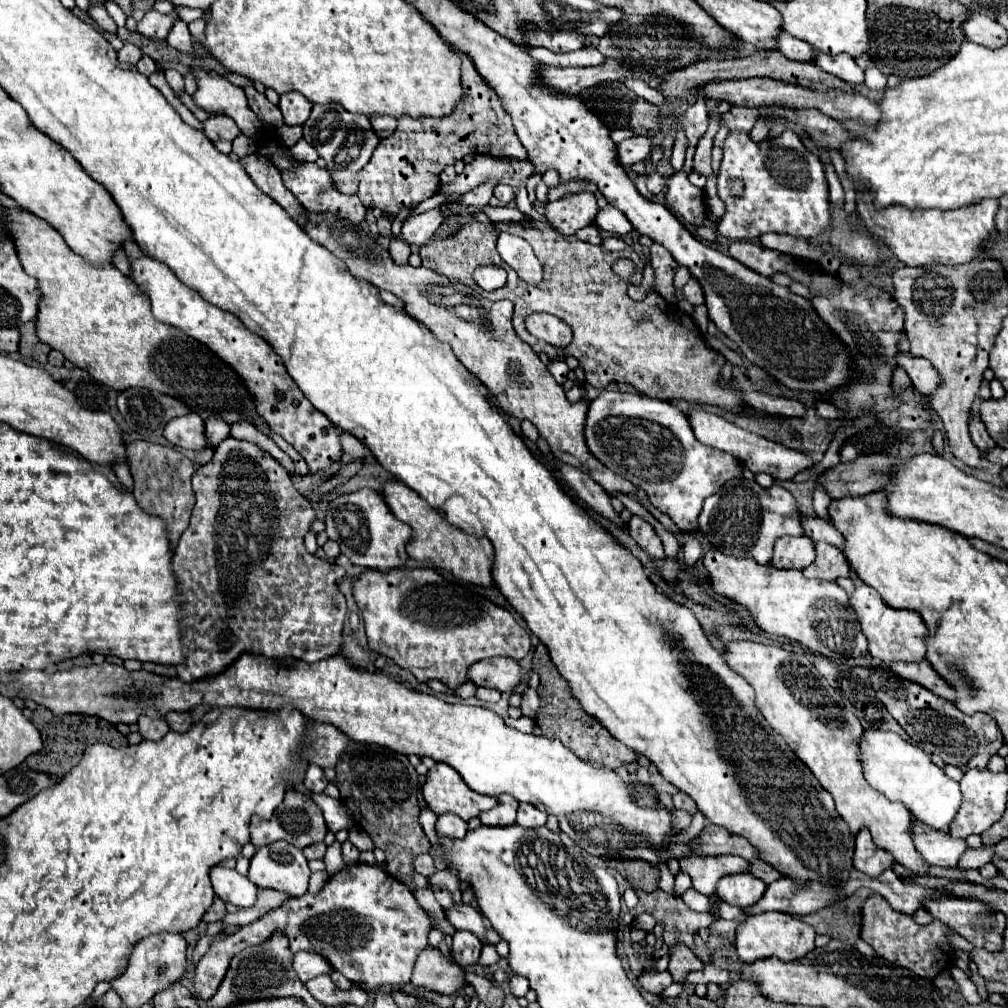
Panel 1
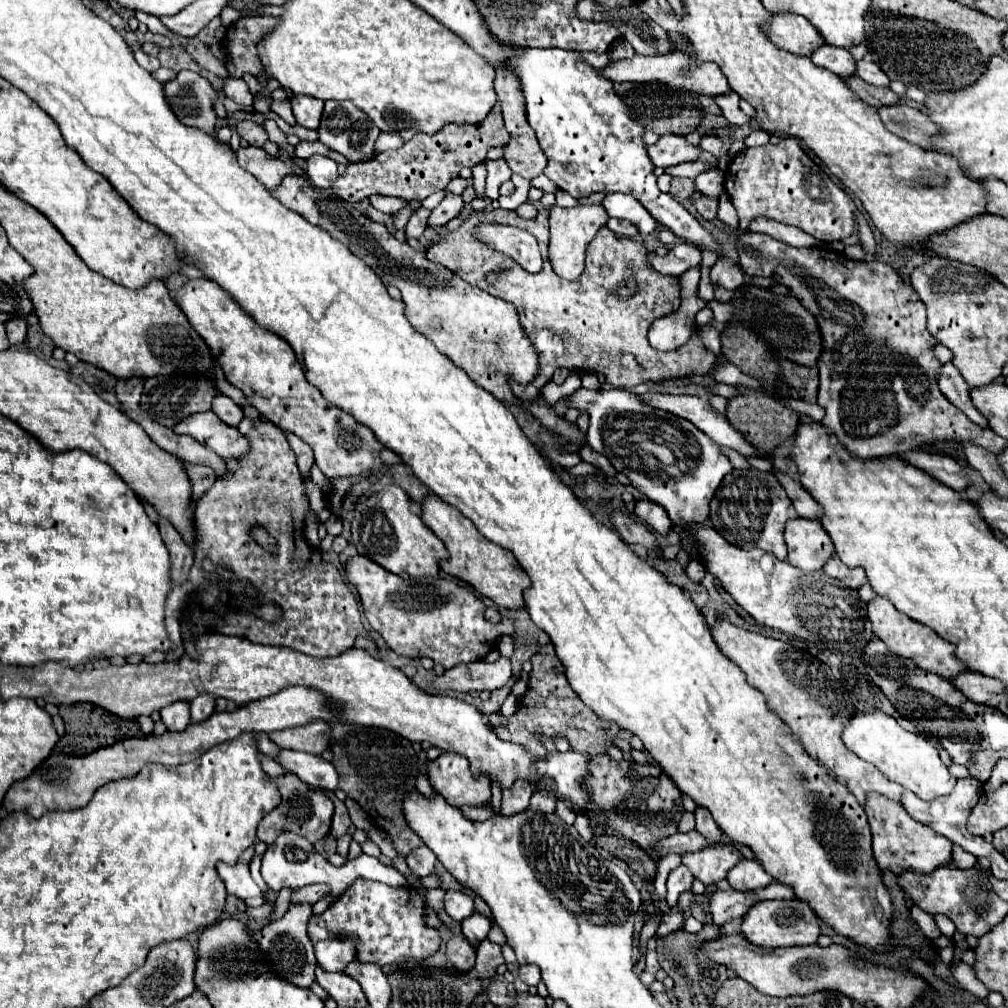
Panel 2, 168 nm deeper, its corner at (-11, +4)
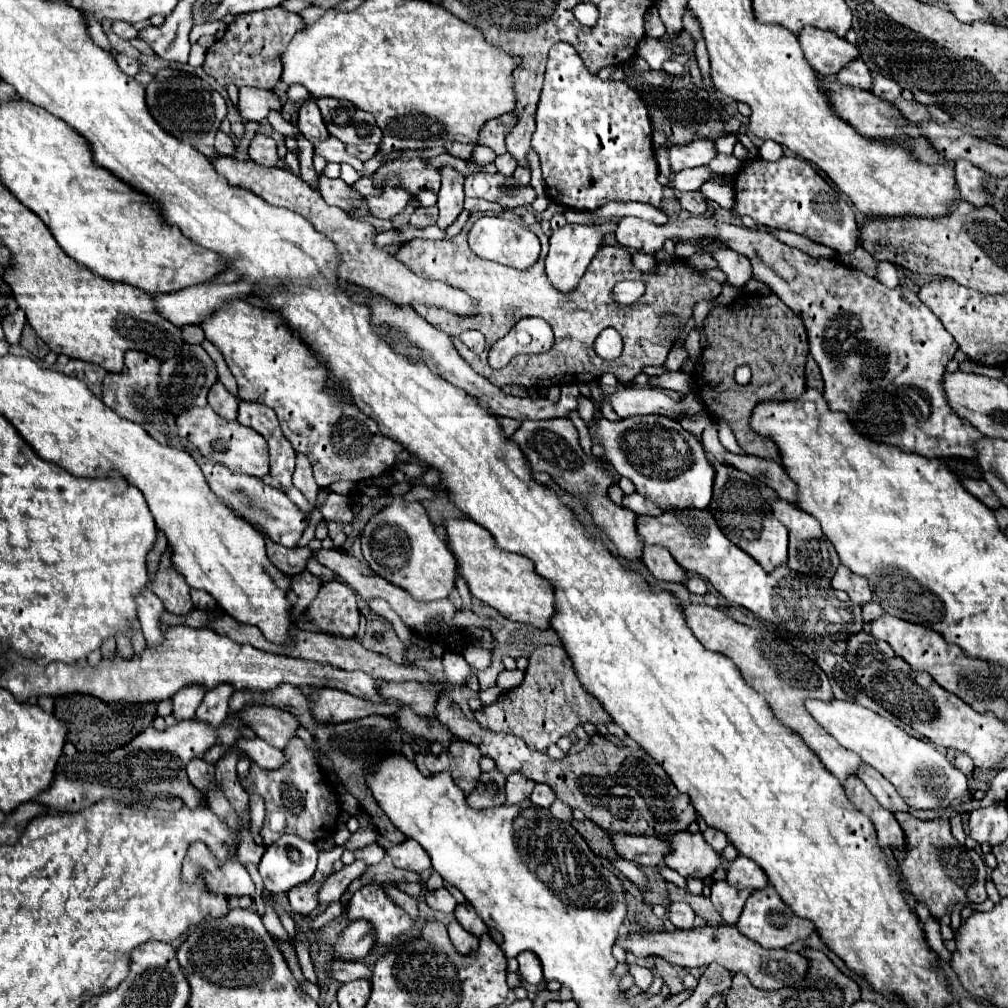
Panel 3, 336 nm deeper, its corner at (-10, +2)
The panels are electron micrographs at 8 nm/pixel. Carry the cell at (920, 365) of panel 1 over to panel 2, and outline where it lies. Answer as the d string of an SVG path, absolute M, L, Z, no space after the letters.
M946 363L942 367L938 385L940 385L940 391L944 393L944 397L948 401L952 401L962 413L966 413L966 417L970 421L978 423L980 427L988 427L988 421L984 419L984 415L980 415L980 411L976 411L976 407L970 401L970 391L968 391L964 377L960 375L960 371L952 363Z

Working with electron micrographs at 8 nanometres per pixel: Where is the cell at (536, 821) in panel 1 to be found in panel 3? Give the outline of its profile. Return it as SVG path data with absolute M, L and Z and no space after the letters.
M535 785L533 793L531 793L531 801L533 801L533 805L537 805L537 807L549 809L551 803L555 801L555 793L553 793L547 785Z

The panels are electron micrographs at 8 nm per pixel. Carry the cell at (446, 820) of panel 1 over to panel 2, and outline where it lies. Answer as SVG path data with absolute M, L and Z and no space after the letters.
M484 805L484 807L462 807L462 811L472 821L486 821L486 819L494 817L492 805Z

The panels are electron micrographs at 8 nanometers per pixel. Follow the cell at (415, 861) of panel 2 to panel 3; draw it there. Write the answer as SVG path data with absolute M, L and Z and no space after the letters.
M377 837L377 843L389 853L389 857L393 859L393 865L399 869L415 871L415 873L431 869L429 853L413 839L407 839L405 843L399 843L399 845L391 845L389 841L385 841L385 837Z

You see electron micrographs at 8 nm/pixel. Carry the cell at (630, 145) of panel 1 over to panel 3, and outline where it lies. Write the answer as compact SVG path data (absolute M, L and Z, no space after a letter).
M697 139L687 145L671 145L669 149L669 163L671 171L677 173L687 167L701 167L707 165L715 157L715 147L711 139Z

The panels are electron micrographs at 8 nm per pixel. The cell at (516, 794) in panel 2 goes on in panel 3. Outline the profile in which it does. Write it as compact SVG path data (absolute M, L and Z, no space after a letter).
M513 773L507 777L505 783L505 805L515 805L521 803L525 799L529 799L529 795L533 793L535 783L527 777L523 777L521 773Z

